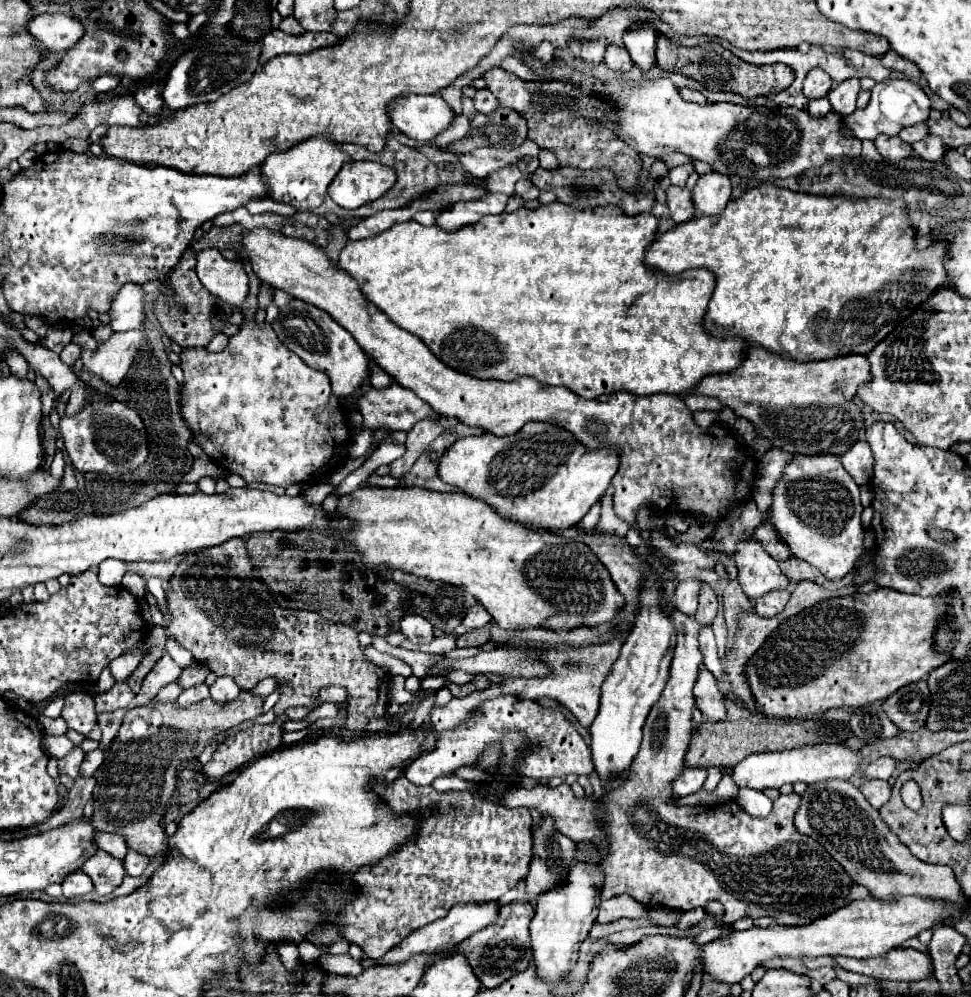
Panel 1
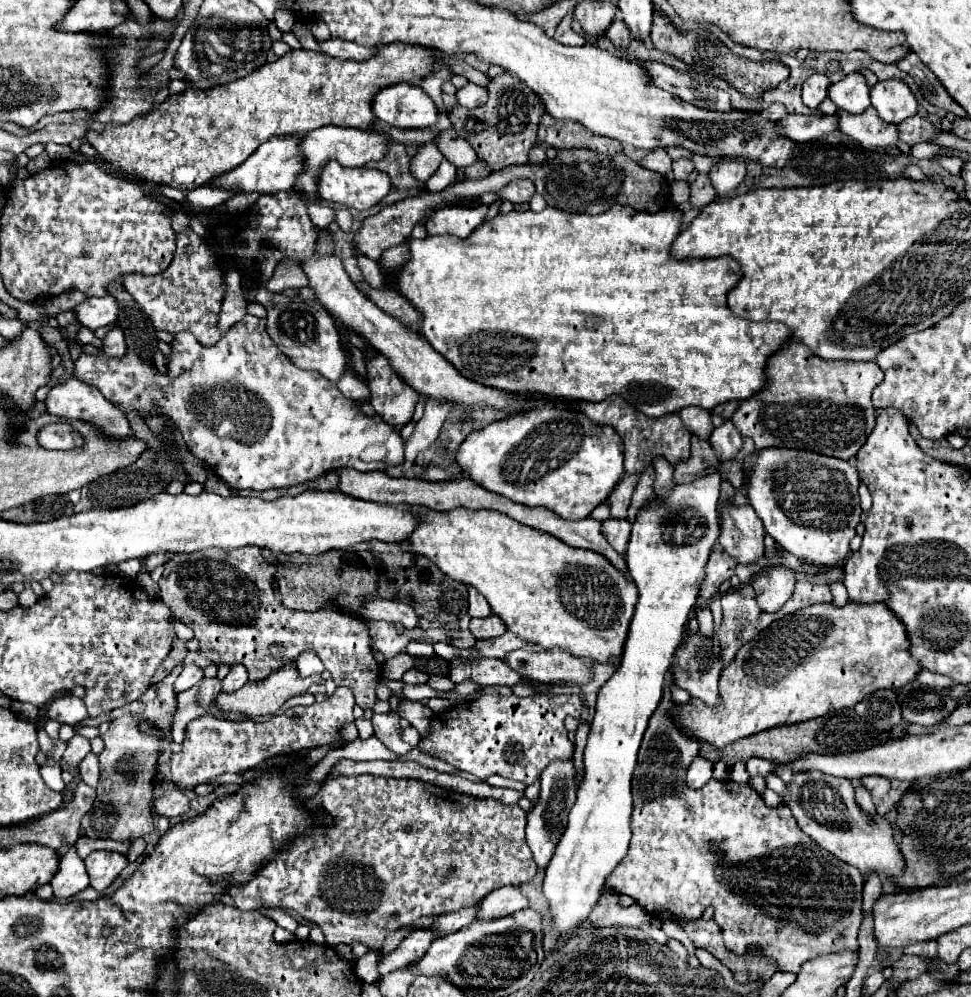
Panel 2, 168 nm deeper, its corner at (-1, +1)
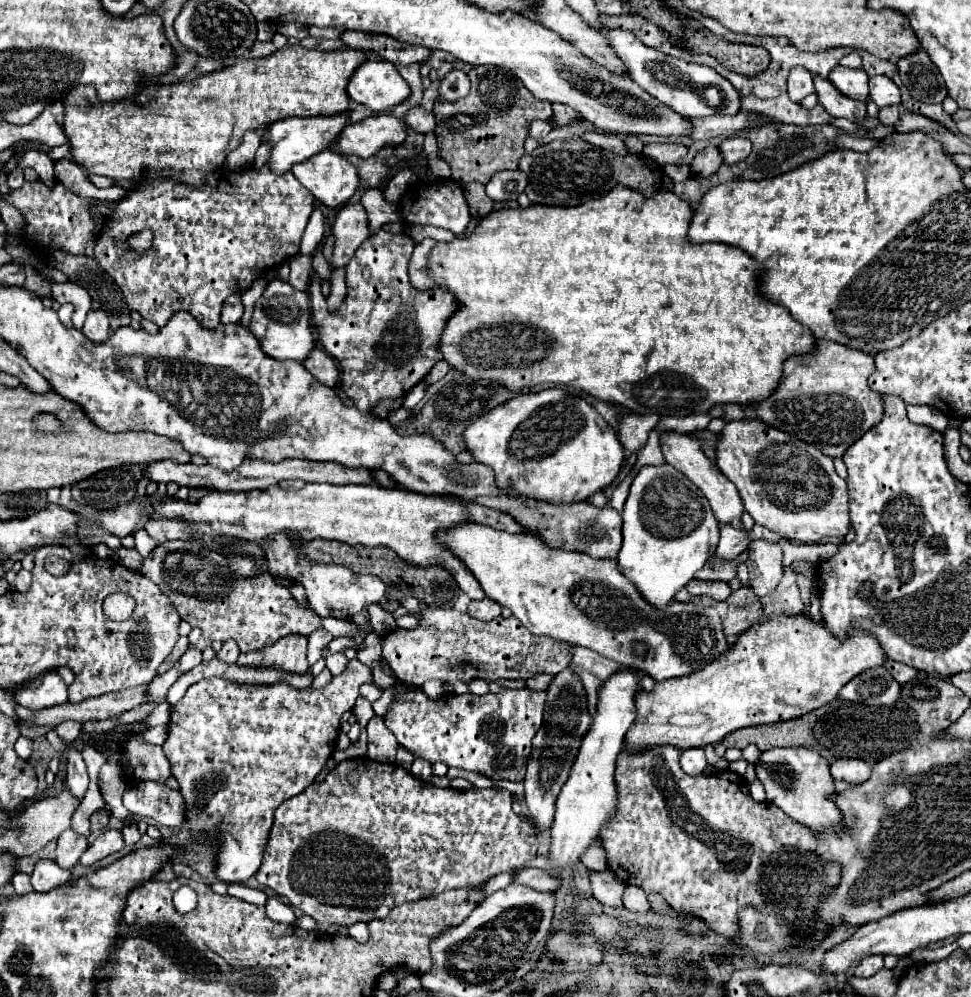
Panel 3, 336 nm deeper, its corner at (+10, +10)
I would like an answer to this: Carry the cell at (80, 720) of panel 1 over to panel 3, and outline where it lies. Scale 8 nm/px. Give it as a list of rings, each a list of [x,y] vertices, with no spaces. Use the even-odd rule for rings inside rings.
[[[56,672],[38,676],[36,680],[26,682],[14,692],[14,698],[20,706],[30,710],[44,710],[68,702],[68,690],[62,678]]]

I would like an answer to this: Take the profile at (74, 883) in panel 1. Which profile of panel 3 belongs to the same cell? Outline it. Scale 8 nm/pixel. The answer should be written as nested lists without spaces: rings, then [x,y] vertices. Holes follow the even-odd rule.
[[[38,860],[32,872],[32,886],[36,892],[50,892],[70,880],[70,870],[60,868],[54,860]]]

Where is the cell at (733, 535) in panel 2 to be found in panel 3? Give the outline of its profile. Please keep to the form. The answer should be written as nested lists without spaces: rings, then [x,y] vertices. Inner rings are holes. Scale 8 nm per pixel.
[[[666,432],[662,438],[660,438],[660,444],[662,444],[662,452],[664,452],[664,458],[670,466],[678,468],[682,474],[686,474],[700,490],[702,494],[708,498],[710,502],[710,508],[714,510],[714,516],[718,518],[718,522],[724,526],[724,524],[732,524],[732,520],[736,518],[742,518],[744,514],[744,506],[742,506],[742,498],[736,490],[736,486],[724,478],[724,474],[704,456],[700,444],[696,440],[692,440],[688,434],[678,434],[678,432]]]

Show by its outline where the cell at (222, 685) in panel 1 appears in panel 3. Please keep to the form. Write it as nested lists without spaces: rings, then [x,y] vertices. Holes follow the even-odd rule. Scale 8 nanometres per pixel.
[[[228,640],[228,642],[224,642],[222,650],[220,650],[216,656],[218,656],[222,662],[226,662],[228,666],[234,666],[236,660],[238,660],[238,656],[240,656],[240,650],[238,650],[238,646],[236,646],[234,640]]]

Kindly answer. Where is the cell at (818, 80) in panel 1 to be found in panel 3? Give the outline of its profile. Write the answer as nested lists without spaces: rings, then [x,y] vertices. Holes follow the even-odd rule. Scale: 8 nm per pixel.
[[[792,68],[788,76],[788,96],[792,102],[800,102],[814,92],[814,76],[806,68]]]

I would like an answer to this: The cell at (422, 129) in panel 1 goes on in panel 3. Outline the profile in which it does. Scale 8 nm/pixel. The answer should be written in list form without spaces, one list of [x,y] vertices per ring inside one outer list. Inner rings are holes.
[[[368,60],[352,74],[348,96],[374,112],[382,112],[402,104],[410,96],[410,86],[392,62]]]

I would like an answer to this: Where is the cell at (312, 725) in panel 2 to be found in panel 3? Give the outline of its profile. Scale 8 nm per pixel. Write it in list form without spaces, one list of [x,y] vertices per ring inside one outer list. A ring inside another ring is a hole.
[[[350,660],[348,670],[334,676],[332,682],[320,690],[296,690],[288,684],[240,686],[222,678],[208,678],[190,686],[178,706],[172,708],[168,736],[162,748],[172,764],[172,776],[180,782],[180,792],[186,802],[188,828],[192,834],[198,836],[202,830],[222,822],[224,842],[216,858],[216,876],[220,880],[244,882],[256,874],[274,820],[274,810],[284,800],[310,786],[316,774],[324,768],[326,758],[336,746],[340,718],[346,710],[354,708],[354,702],[360,696],[358,686],[364,682],[372,682],[372,670],[358,660]]]

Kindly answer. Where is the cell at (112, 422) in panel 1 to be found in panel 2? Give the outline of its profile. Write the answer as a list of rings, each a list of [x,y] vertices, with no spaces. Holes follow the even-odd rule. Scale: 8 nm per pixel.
[[[71,377],[69,381],[65,383],[59,383],[59,385],[53,385],[47,399],[45,399],[45,405],[47,405],[47,413],[63,419],[63,421],[75,421],[75,419],[81,419],[81,421],[89,421],[93,423],[93,427],[97,427],[101,433],[109,435],[109,437],[127,437],[131,435],[131,427],[129,427],[129,421],[127,417],[119,411],[119,407],[113,407],[113,403],[109,403],[99,389],[87,385],[87,383],[81,383],[77,381],[75,377]]]

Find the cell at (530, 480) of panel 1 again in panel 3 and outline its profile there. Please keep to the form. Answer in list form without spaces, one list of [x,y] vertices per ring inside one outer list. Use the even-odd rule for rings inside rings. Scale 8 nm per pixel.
[[[548,388],[536,394],[520,394],[478,418],[462,436],[474,462],[486,464],[494,470],[494,480],[500,490],[554,504],[586,502],[594,492],[610,486],[624,464],[622,444],[614,428],[606,424],[606,420],[586,402],[584,392],[576,388]]]

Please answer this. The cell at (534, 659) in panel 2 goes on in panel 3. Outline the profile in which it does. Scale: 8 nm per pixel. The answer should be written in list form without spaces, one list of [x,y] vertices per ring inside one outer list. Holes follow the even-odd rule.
[[[570,646],[570,664],[574,668],[582,668],[582,670],[588,670],[592,674],[596,674],[600,680],[608,680],[616,670],[620,670],[622,666],[592,652],[592,650],[586,650],[582,646]]]

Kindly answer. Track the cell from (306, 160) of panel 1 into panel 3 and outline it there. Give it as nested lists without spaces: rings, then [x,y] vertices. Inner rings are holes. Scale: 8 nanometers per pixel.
[[[376,114],[356,124],[346,124],[338,134],[332,152],[356,154],[358,158],[372,158],[384,146],[398,146],[406,138],[406,124],[392,114]]]

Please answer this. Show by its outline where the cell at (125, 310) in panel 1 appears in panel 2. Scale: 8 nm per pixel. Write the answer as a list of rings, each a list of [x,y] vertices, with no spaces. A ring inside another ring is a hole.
[[[111,295],[105,297],[87,297],[83,303],[79,303],[73,311],[77,321],[95,331],[99,327],[111,327],[117,323],[119,315],[119,305]]]

